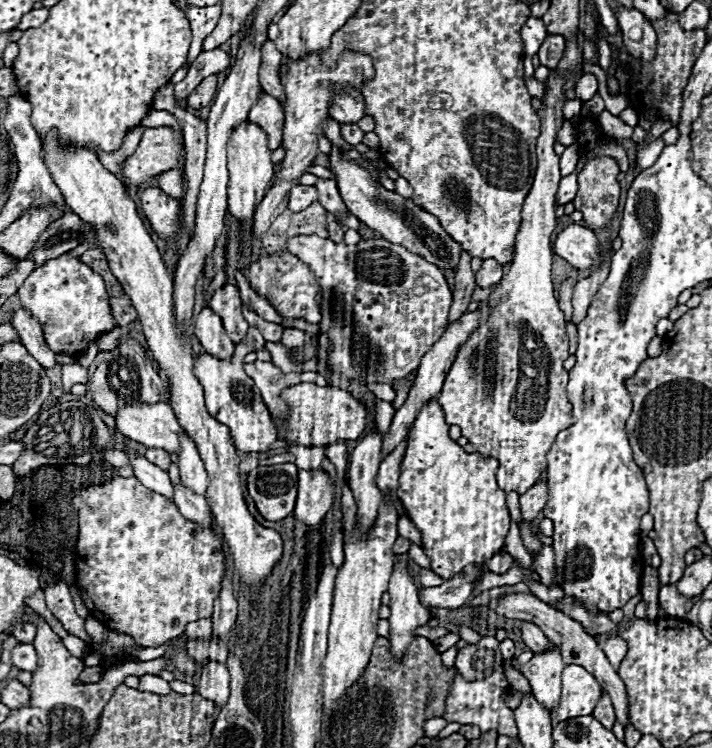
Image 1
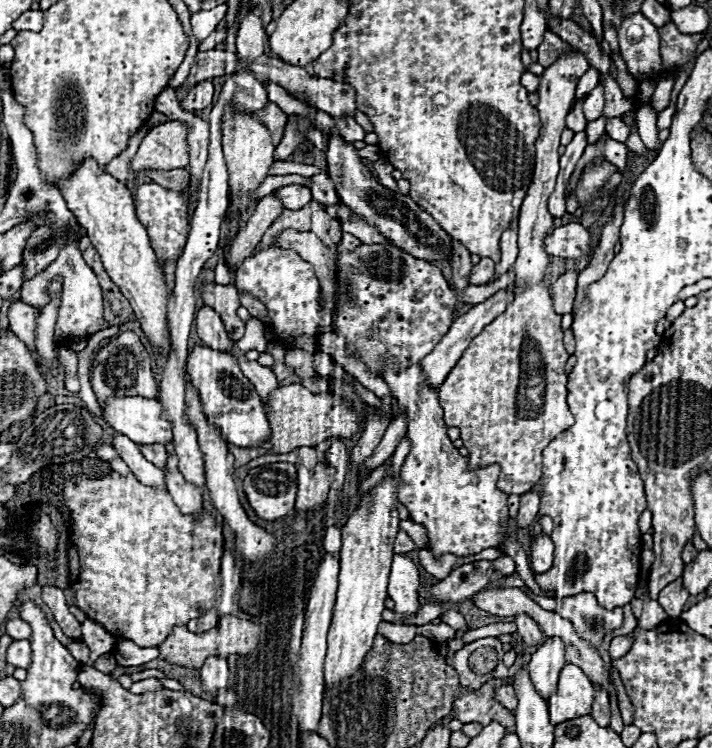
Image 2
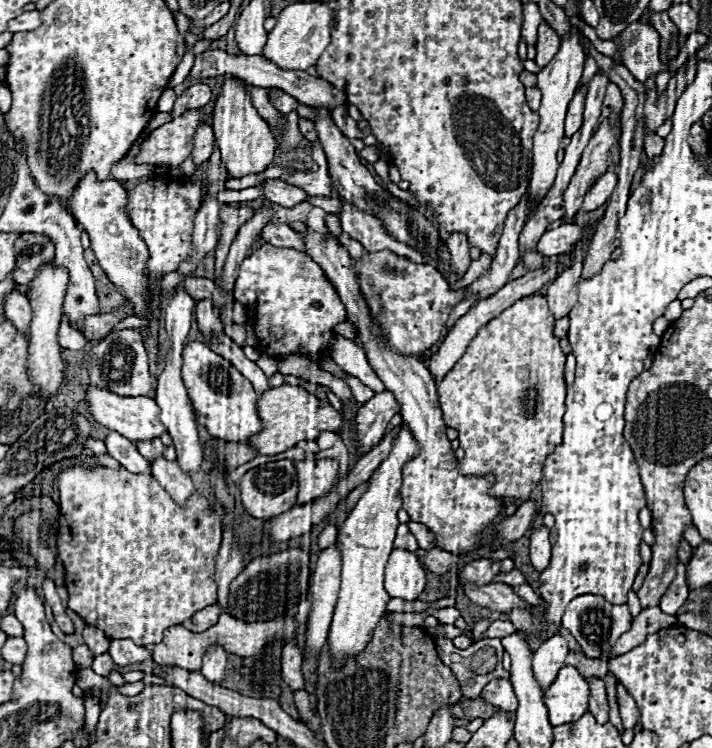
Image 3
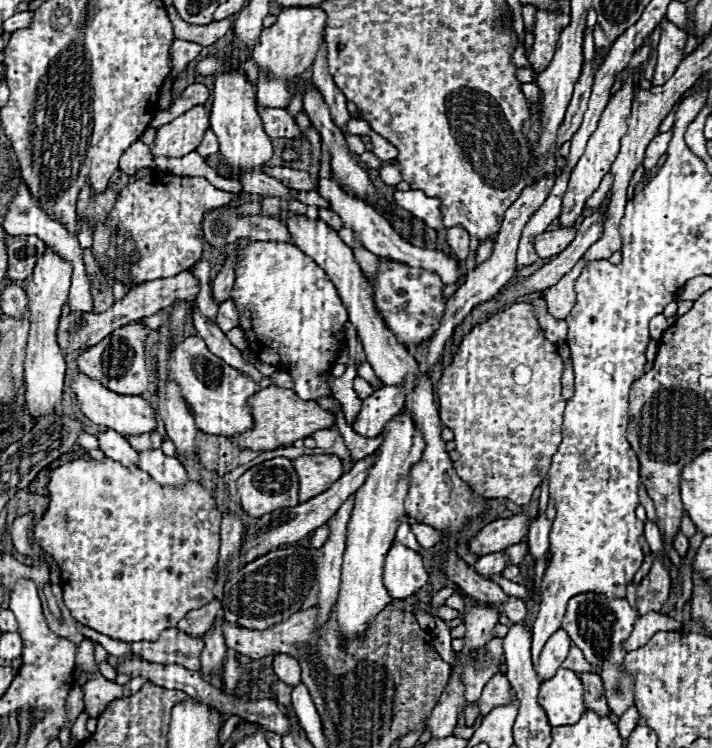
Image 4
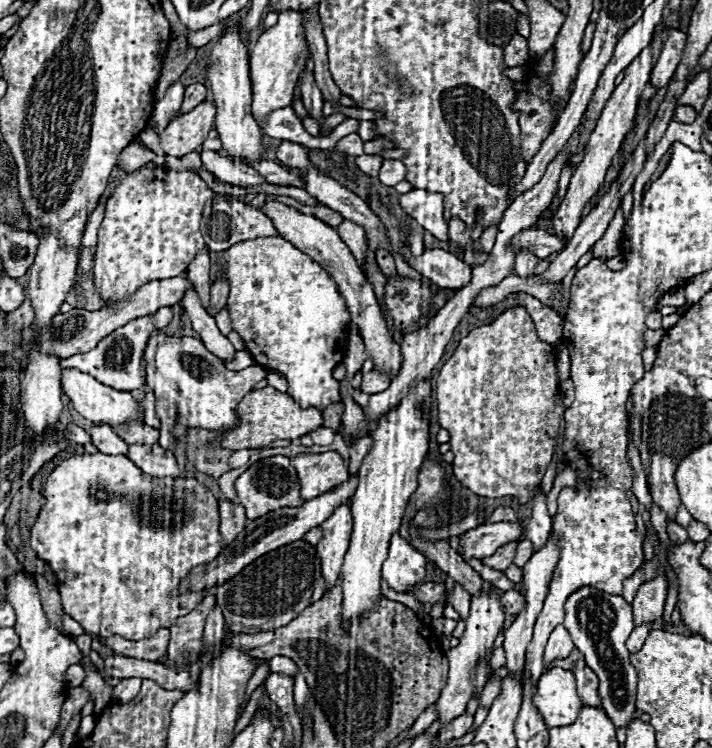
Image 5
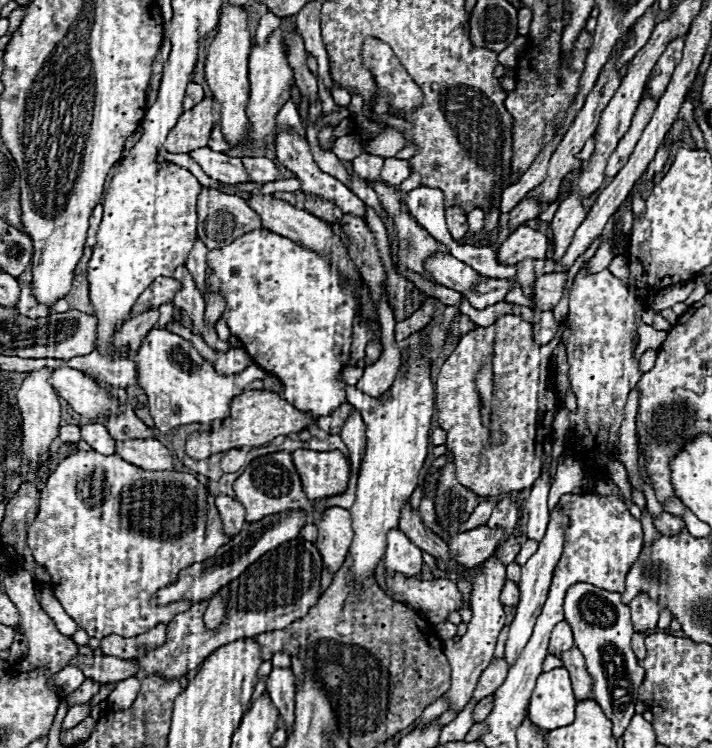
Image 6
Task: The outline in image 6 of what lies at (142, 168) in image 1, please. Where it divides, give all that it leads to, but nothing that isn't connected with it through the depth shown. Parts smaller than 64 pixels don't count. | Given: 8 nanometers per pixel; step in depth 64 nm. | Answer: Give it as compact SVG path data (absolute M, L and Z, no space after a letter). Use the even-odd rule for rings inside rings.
M210 96L198 102L192 110L184 112L178 124L170 130L164 148L174 154L188 154L202 148L210 140L210 132L220 120L220 102Z

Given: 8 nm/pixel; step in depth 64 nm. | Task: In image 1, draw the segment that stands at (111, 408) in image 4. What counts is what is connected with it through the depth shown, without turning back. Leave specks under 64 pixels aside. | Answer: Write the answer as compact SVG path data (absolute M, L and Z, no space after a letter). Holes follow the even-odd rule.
M140 400L118 408L116 430L126 438L144 444L146 448L164 448L166 452L180 452L180 424L172 408L164 402L144 404Z

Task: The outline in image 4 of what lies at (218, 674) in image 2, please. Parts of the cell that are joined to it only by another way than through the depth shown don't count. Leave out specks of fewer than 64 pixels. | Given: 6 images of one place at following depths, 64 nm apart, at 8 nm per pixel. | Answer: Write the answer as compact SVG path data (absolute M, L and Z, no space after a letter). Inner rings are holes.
M216 616L210 630L204 634L204 650L202 650L202 668L200 672L206 676L214 676L226 658L226 644L220 630L222 616Z

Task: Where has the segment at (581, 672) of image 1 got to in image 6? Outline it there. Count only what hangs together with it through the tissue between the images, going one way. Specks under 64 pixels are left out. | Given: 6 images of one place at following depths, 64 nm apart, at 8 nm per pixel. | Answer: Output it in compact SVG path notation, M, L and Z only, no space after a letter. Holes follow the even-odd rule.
M564 668L544 672L536 680L528 716L542 730L556 730L574 722L576 698Z

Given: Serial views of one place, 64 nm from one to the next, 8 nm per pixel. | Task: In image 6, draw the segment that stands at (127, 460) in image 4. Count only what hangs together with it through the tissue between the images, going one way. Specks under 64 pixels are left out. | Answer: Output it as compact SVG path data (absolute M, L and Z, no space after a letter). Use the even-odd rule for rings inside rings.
M98 422L84 424L84 426L80 426L80 434L82 434L82 440L92 446L92 450L96 450L100 454L116 452L116 446L114 446L116 440L108 436L108 430L104 428L104 424L98 424Z

